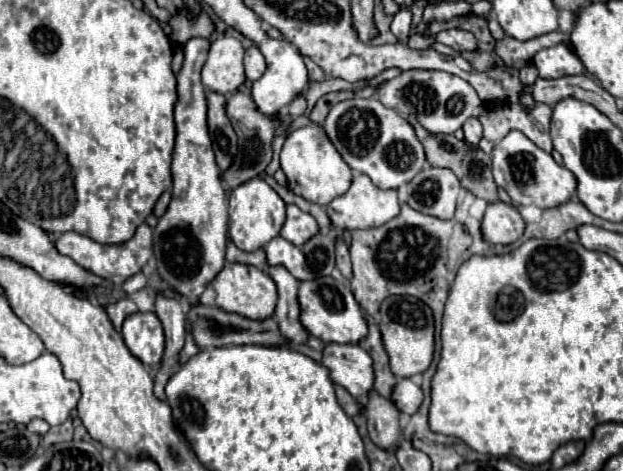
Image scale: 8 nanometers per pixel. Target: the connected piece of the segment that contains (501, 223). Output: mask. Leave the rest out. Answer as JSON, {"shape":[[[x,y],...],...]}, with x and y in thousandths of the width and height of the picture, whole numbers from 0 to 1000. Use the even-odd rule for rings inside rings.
{"shape":[[[809,429],[783,433],[770,493],[777,493],[777,510],[787,518],[822,518],[841,493],[841,467],[825,437]]]}

